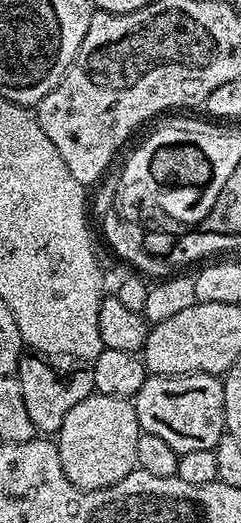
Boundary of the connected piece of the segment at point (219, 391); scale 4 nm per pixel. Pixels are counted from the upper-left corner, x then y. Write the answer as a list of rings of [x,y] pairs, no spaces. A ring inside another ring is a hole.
[[[209,373],[148,376],[133,404],[140,430],[165,439],[165,443],[181,455],[189,451],[214,449],[225,432],[223,383],[218,376]]]

